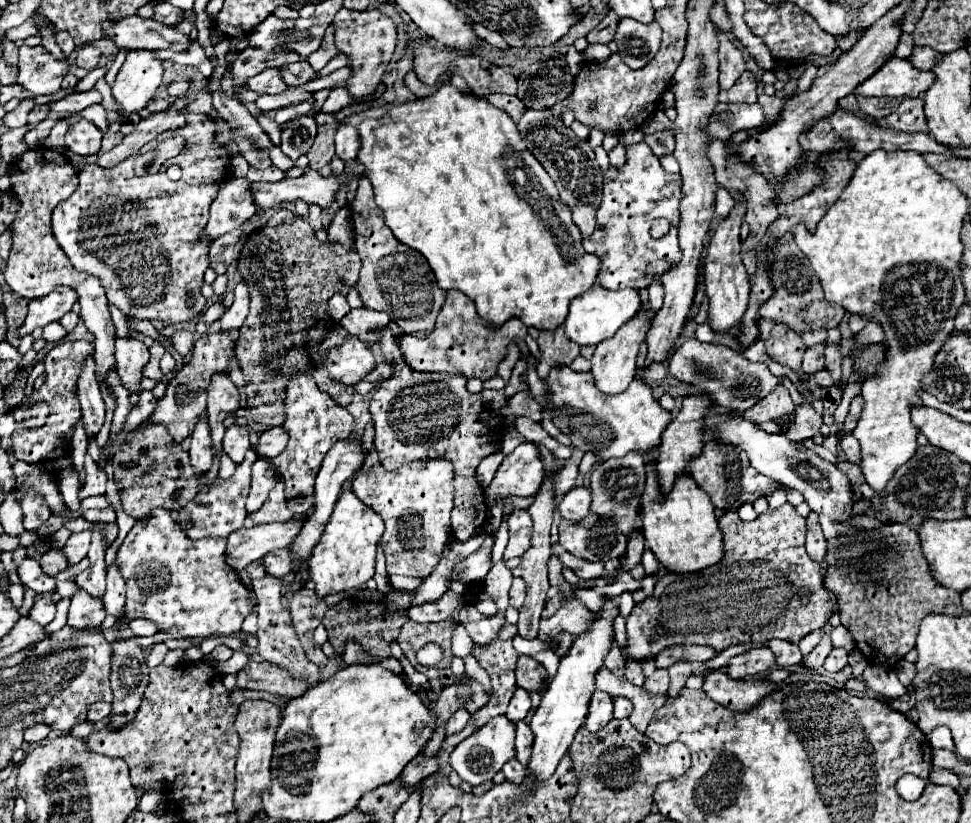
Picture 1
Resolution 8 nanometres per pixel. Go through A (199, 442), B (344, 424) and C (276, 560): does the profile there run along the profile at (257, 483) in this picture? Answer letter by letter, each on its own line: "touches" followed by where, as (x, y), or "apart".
A: apart
B: touches (275, 469)
C: apart

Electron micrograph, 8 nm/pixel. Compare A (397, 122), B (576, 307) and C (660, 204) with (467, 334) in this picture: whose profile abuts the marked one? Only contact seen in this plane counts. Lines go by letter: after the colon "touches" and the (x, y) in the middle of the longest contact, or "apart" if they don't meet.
A: touches (481, 316)
B: apart
C: apart

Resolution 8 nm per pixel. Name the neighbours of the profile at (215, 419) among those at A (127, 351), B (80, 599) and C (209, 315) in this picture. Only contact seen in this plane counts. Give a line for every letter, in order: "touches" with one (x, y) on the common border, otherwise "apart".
A: apart
B: apart
C: apart

